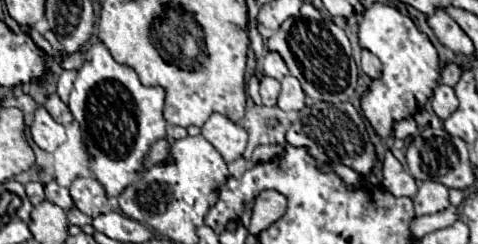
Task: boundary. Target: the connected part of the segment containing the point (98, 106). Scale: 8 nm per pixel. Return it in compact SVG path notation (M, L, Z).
M103 42L87 50L87 60L77 72L69 108L83 130L83 142L89 152L89 168L103 184L109 196L117 198L141 172L141 164L149 146L157 138L165 138L163 118L165 90L161 86L143 86L137 72L119 64Z

